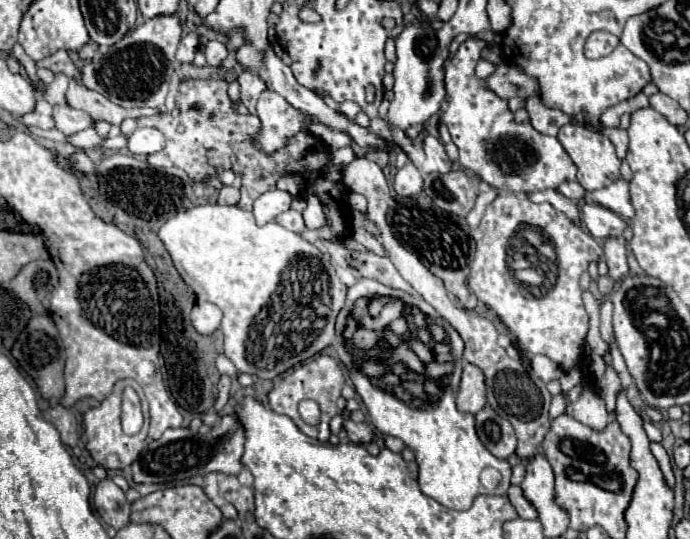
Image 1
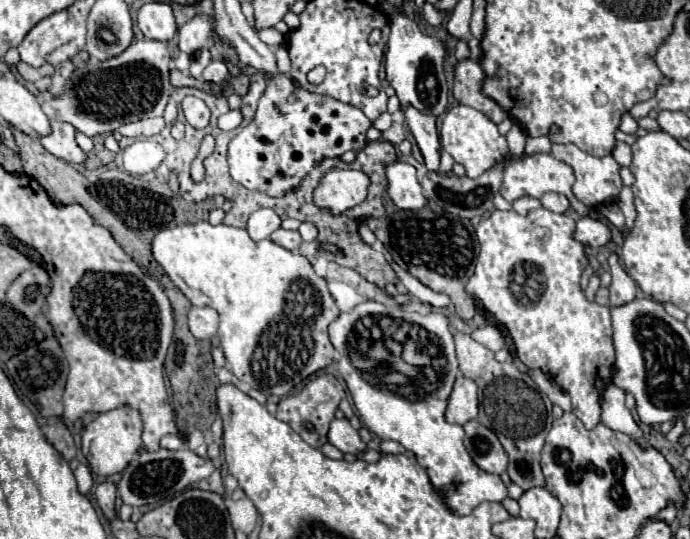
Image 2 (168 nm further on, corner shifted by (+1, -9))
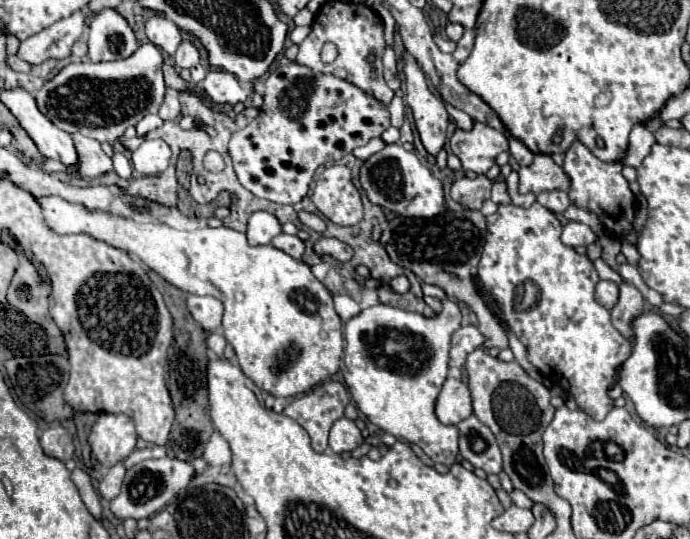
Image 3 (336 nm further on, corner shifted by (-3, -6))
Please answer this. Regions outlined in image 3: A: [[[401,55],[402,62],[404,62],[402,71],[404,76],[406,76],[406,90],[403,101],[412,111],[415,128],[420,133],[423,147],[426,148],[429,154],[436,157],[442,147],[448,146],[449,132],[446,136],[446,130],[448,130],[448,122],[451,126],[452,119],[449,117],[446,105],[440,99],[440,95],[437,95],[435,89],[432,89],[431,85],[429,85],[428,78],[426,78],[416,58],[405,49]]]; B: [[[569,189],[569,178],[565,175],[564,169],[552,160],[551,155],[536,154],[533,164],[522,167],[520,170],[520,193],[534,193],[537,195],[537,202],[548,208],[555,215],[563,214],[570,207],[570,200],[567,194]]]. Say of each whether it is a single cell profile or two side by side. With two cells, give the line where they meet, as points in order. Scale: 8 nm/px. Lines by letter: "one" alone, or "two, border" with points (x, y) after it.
A: one
B: two, border (566, 191), (563, 189), (546, 189), (540, 190), (536, 194)

